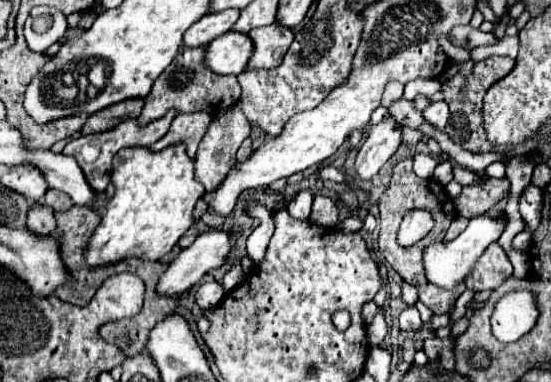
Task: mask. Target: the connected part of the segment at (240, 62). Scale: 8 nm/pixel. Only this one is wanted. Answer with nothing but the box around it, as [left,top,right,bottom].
[206,31,254,75]

